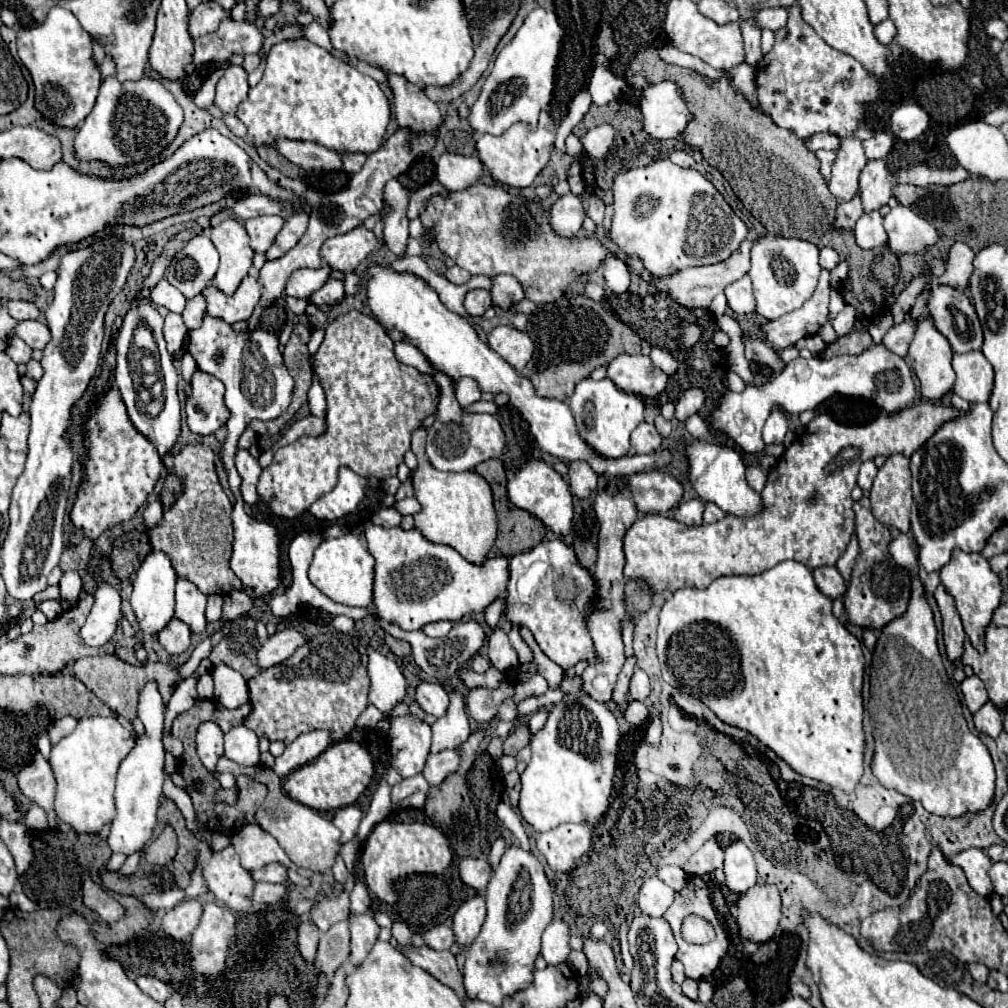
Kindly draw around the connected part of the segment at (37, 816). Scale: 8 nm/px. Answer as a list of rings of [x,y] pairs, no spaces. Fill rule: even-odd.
[[[33,804],[31,810],[25,816],[25,826],[29,828],[29,832],[47,830],[49,828],[49,824],[47,824],[47,812],[43,808],[39,808],[37,804]]]

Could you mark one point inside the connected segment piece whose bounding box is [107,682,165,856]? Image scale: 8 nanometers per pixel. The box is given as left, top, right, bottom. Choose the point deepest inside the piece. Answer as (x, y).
(139, 789)

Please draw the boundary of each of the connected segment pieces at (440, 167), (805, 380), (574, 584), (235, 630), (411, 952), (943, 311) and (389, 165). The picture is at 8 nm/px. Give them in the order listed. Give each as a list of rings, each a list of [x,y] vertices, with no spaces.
[[[449,152],[441,154],[435,168],[437,180],[451,192],[469,188],[479,180],[481,174],[483,174],[483,164],[477,156],[459,156]]]
[[[883,344],[869,348],[859,356],[835,356],[831,360],[823,358],[797,358],[787,364],[787,368],[769,380],[763,386],[747,386],[745,392],[735,394],[727,392],[721,398],[721,404],[711,412],[713,428],[727,432],[727,436],[737,442],[737,446],[745,452],[761,456],[763,472],[775,464],[775,458],[765,454],[765,444],[759,442],[761,428],[773,408],[783,408],[785,412],[801,414],[819,406],[831,394],[845,394],[845,396],[863,396],[877,402],[887,412],[899,412],[907,408],[915,400],[915,382],[911,376],[911,368],[901,356],[887,352]]]
[[[559,538],[543,540],[529,552],[513,556],[509,560],[509,572],[511,572],[509,586],[507,586],[509,594],[507,594],[507,608],[505,608],[507,620],[519,626],[527,626],[533,632],[545,656],[551,658],[555,664],[559,664],[563,670],[575,666],[579,660],[585,660],[587,664],[595,664],[595,648],[587,632],[587,616],[589,612],[595,610],[595,588],[599,588],[599,584],[595,584],[595,578],[589,574],[589,570],[577,562],[573,548],[565,546]]]
[[[237,618],[229,620],[223,626],[223,640],[209,654],[211,666],[227,664],[229,668],[241,672],[245,680],[251,680],[261,672],[259,664],[255,664],[257,652],[257,634],[253,618]]]
[[[421,946],[421,948],[403,948],[403,954],[413,966],[423,968],[445,986],[463,988],[463,976],[455,964],[455,956],[449,950],[439,952],[429,946]]]
[[[951,286],[933,288],[925,302],[925,310],[933,318],[935,328],[949,340],[953,352],[981,350],[981,324],[971,300],[963,292]]]
[[[399,128],[399,130],[395,130],[395,134],[389,140],[385,140],[379,146],[379,150],[375,150],[367,156],[367,162],[363,164],[361,172],[353,174],[353,178],[345,190],[341,190],[337,194],[323,194],[319,200],[315,200],[311,204],[311,210],[309,210],[309,228],[305,232],[305,236],[299,240],[299,244],[291,252],[287,252],[283,258],[273,260],[273,262],[265,262],[265,266],[261,268],[259,282],[263,284],[263,294],[261,294],[259,304],[255,306],[253,316],[247,320],[247,330],[257,328],[263,308],[271,306],[273,302],[277,302],[279,298],[285,296],[285,282],[295,270],[305,268],[305,266],[313,266],[313,268],[323,266],[319,250],[327,238],[337,236],[337,234],[347,234],[349,230],[361,226],[369,216],[381,214],[385,182],[403,174],[417,158],[431,154],[435,146],[437,146],[437,132],[421,134],[421,132],[413,132],[409,128]]]

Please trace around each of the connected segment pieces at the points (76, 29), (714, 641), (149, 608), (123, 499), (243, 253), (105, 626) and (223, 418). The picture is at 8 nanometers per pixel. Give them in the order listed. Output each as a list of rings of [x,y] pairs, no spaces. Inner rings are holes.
[[[55,6],[45,24],[19,30],[17,52],[33,76],[33,84],[37,88],[35,108],[43,118],[67,128],[79,126],[95,106],[101,76],[93,62],[91,36],[81,28],[77,18],[69,10]]]
[[[781,562],[759,576],[723,576],[713,580],[709,588],[695,590],[685,588],[677,590],[663,606],[659,614],[659,636],[657,636],[657,656],[661,664],[661,676],[667,684],[687,692],[701,700],[713,714],[725,724],[743,728],[751,736],[755,736],[761,744],[771,748],[789,768],[797,774],[829,784],[831,788],[839,788],[841,792],[853,792],[855,784],[863,776],[863,754],[865,754],[865,732],[863,732],[863,674],[865,674],[865,658],[861,650],[861,642],[833,616],[831,600],[819,592],[813,582],[813,574],[805,564],[799,562]]]
[[[151,548],[151,552],[145,556],[141,566],[135,572],[133,580],[133,594],[131,594],[131,606],[135,610],[137,622],[143,632],[147,634],[157,634],[167,626],[167,622],[173,618],[173,590],[175,590],[175,570],[171,566],[171,558],[165,552],[159,552]]]
[[[117,390],[105,392],[97,408],[87,414],[83,438],[87,446],[87,462],[83,466],[85,478],[79,486],[71,520],[77,528],[83,528],[87,538],[97,540],[103,530],[131,520],[137,508],[147,502],[161,472],[161,458],[155,446],[133,428]]]
[[[229,218],[213,226],[209,238],[221,256],[221,266],[213,278],[213,286],[223,294],[233,296],[235,288],[239,288],[241,280],[251,268],[253,250],[249,246],[249,236],[237,220]]]
[[[99,582],[95,590],[93,610],[81,628],[81,638],[87,646],[103,646],[109,642],[119,626],[121,618],[121,594],[109,582]]]
[[[195,370],[191,378],[191,392],[185,404],[187,424],[191,432],[207,436],[217,432],[227,422],[227,406],[223,404],[223,382],[207,372]]]

